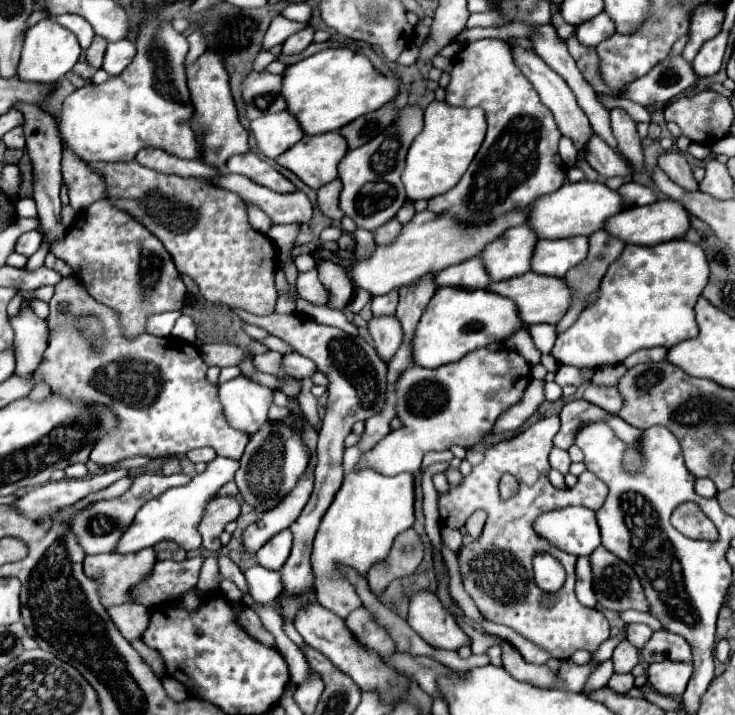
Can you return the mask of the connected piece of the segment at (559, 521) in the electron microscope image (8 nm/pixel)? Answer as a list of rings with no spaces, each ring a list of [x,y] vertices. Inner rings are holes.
[[[583,506],[547,512],[537,518],[535,530],[553,546],[575,556],[589,556],[597,546],[601,546],[595,512]]]

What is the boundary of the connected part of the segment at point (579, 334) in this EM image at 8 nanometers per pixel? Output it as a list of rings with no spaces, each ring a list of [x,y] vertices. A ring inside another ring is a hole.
[[[669,240],[657,246],[633,246],[627,244],[621,258],[609,264],[609,270],[601,282],[599,298],[583,310],[579,320],[563,334],[557,336],[557,342],[551,350],[553,358],[559,364],[569,364],[575,368],[601,368],[607,364],[619,364],[629,354],[641,348],[665,346],[671,348],[683,340],[695,338],[699,334],[693,306],[701,296],[709,278],[709,266],[701,246],[687,240]]]

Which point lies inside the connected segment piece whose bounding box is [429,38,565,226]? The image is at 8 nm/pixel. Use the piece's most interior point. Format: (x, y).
(518, 162)

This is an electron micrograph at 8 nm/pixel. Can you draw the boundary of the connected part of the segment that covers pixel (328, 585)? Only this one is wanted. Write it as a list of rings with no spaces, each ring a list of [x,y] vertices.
[[[357,470],[347,474],[343,486],[335,494],[327,514],[321,520],[313,542],[311,564],[315,572],[315,596],[317,602],[337,614],[347,618],[349,612],[361,606],[355,588],[345,580],[345,576],[335,568],[335,562],[353,566],[363,576],[367,570],[387,556],[393,538],[413,526],[413,504],[415,504],[415,476],[381,476],[377,470]]]

